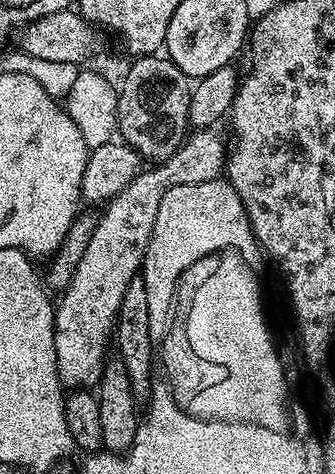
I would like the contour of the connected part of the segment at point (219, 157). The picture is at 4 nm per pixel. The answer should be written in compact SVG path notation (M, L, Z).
M213 128L190 131L169 158L138 172L131 182L127 182L127 186L123 186L123 190L119 190L119 194L115 194L104 205L105 213L97 216L95 234L91 234L91 242L83 254L83 262L79 262L79 267L75 269L75 278L71 278L69 285L60 293L61 301L56 301L53 313L57 376L66 389L89 390L100 385L101 371L107 363L105 351L111 348L119 306L123 302L127 286L138 279L141 263L145 261L145 251L151 242L151 230L155 230L155 217L159 215L159 202L163 202L163 194L167 194L167 190L175 186L195 186L199 182L216 180L224 173L226 163L226 137L224 140Z

